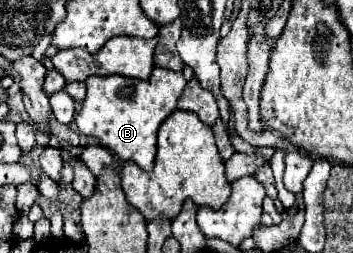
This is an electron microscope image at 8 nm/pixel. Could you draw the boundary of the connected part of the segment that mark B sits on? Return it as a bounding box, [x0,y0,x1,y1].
[76,67,186,171]

